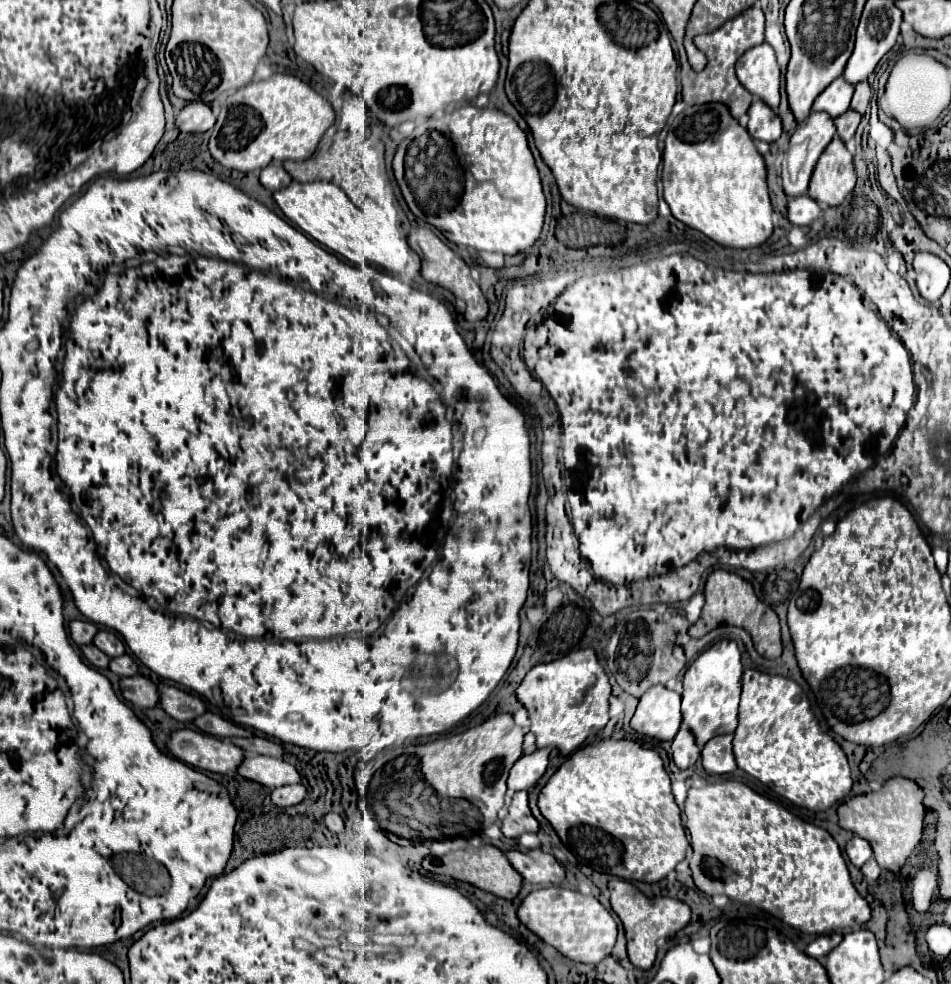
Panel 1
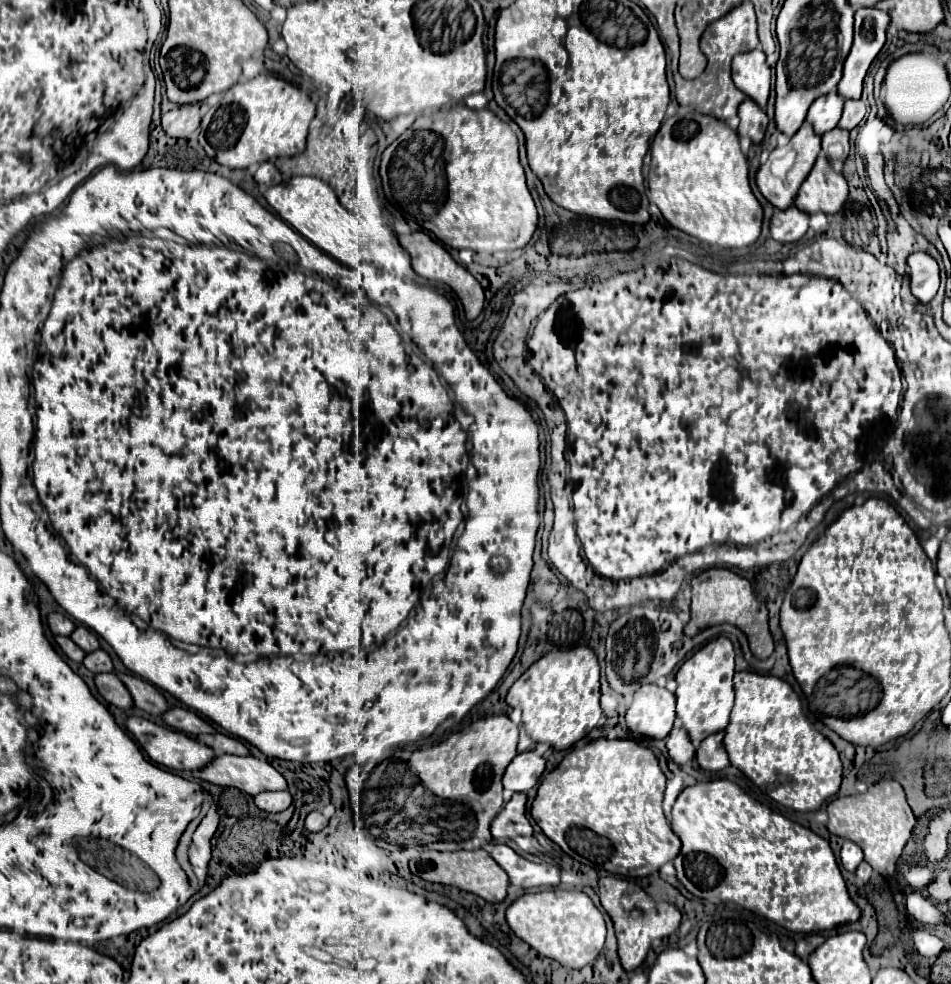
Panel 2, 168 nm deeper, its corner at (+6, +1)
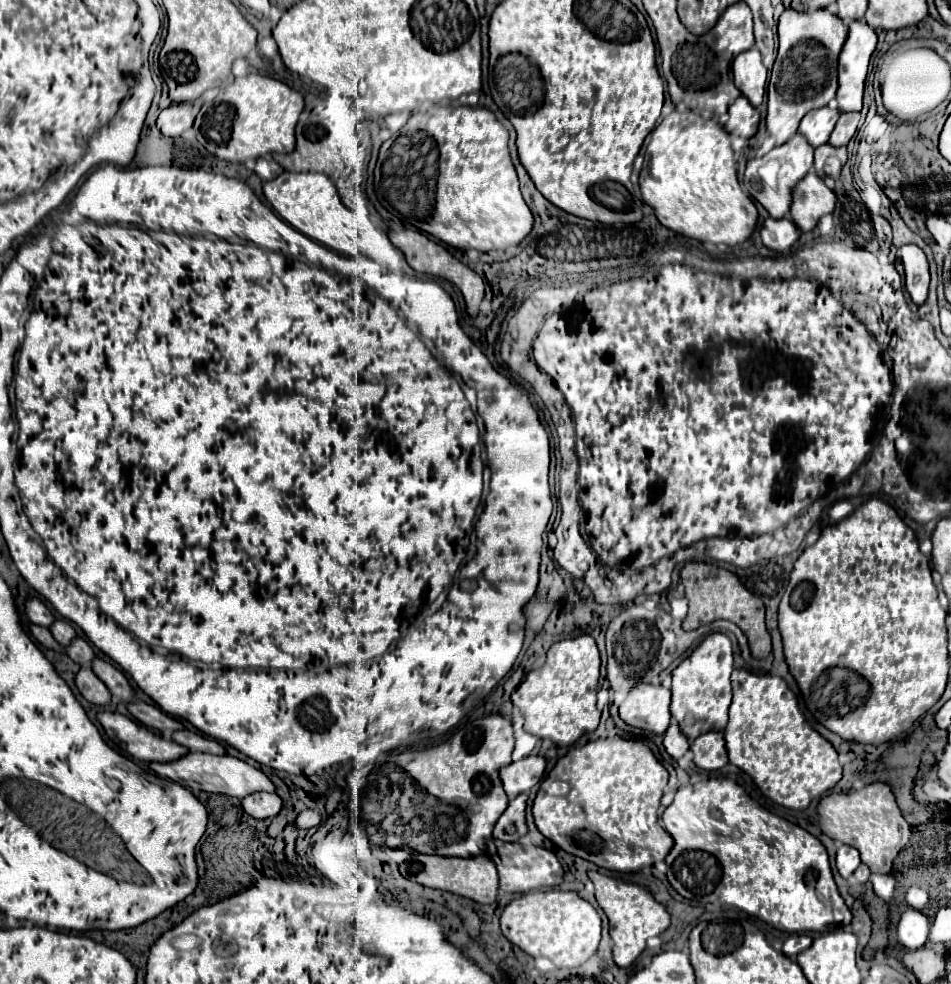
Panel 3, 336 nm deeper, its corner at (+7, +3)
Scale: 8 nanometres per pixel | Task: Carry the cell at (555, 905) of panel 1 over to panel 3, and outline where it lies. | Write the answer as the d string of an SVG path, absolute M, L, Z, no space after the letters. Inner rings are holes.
M539 891L527 893L519 899L513 899L501 913L501 933L517 945L521 951L529 953L531 957L547 957L553 961L555 967L579 967L583 965L595 951L601 939L601 919L591 903L581 899L577 893L571 891Z

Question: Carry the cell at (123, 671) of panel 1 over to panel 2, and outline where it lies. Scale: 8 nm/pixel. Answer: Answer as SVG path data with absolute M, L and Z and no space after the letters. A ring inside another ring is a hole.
M98 649L98 651L92 651L84 657L84 665L92 671L92 673L110 673L114 671L114 663L112 663L112 657L104 651L104 649Z

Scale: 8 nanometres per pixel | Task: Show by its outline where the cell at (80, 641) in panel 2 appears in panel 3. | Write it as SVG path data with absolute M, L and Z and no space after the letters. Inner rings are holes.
M63 619L53 621L53 623L49 625L49 631L51 631L53 639L55 639L59 645L63 645L63 647L67 647L69 641L73 641L73 637L75 637L75 629L73 629L67 621L63 621Z

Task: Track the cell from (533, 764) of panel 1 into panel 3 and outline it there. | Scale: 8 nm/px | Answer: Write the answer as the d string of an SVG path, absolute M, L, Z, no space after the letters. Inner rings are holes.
M529 755L525 759L513 761L501 769L501 781L509 799L515 799L521 793L527 793L533 785L541 781L545 773L545 759L541 755Z

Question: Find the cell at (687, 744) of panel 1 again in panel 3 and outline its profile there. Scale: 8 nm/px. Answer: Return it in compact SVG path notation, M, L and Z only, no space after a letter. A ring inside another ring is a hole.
M671 721L669 729L667 729L667 733L665 733L663 745L665 745L667 753L669 753L673 759L679 759L679 757L683 757L683 755L687 753L687 749L689 749L689 739L681 733L677 721Z

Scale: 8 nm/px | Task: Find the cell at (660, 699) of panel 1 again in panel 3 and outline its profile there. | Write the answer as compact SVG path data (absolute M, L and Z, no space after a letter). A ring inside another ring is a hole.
M641 683L619 705L619 717L627 725L653 733L665 733L671 719L669 701L671 691L663 685Z

